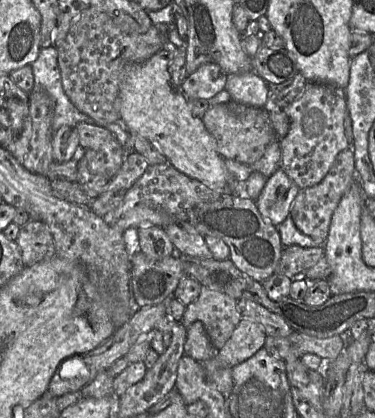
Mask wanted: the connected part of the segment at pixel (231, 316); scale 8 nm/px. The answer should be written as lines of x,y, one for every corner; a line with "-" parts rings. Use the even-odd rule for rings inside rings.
202,286
198,298
185,306
181,323
188,329
192,323
200,321
213,347
219,350
230,339
241,318
237,300

